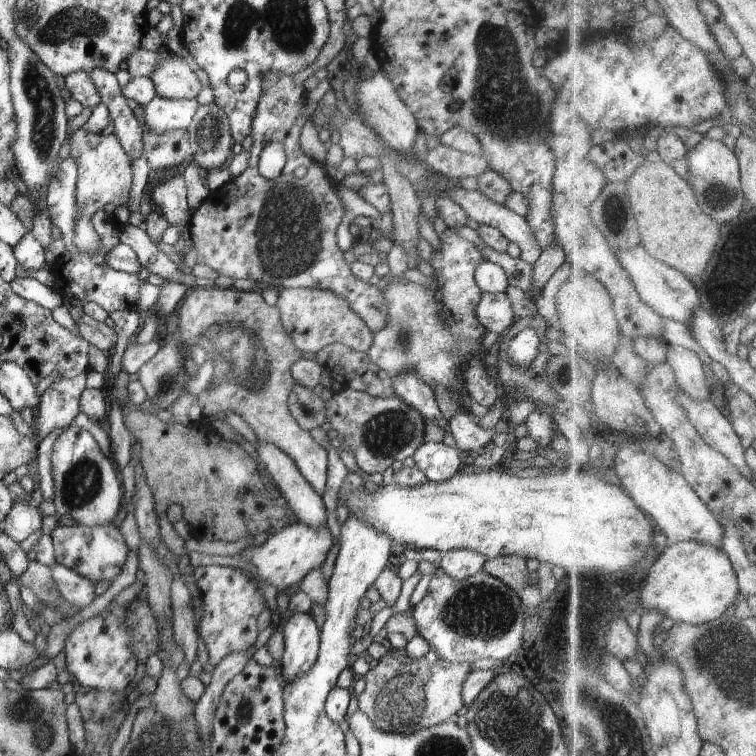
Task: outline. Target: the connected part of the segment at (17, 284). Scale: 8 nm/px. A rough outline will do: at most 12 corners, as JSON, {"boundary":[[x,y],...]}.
{"boundary":[[30,277],[10,282],[16,296],[48,311],[62,305],[56,290]]}

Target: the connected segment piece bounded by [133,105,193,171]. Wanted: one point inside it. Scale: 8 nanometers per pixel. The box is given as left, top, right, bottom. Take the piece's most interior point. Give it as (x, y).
(170, 150)

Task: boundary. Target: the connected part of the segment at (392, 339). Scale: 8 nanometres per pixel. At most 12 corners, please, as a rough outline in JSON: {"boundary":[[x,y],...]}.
{"boundary":[[451,228],[432,280],[381,284],[370,360],[456,400],[482,348],[483,256]]}

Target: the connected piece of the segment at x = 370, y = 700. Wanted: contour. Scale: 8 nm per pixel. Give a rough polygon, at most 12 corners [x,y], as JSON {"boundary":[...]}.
{"boundary":[[387,652],[358,706],[408,736],[456,715],[470,662]]}

